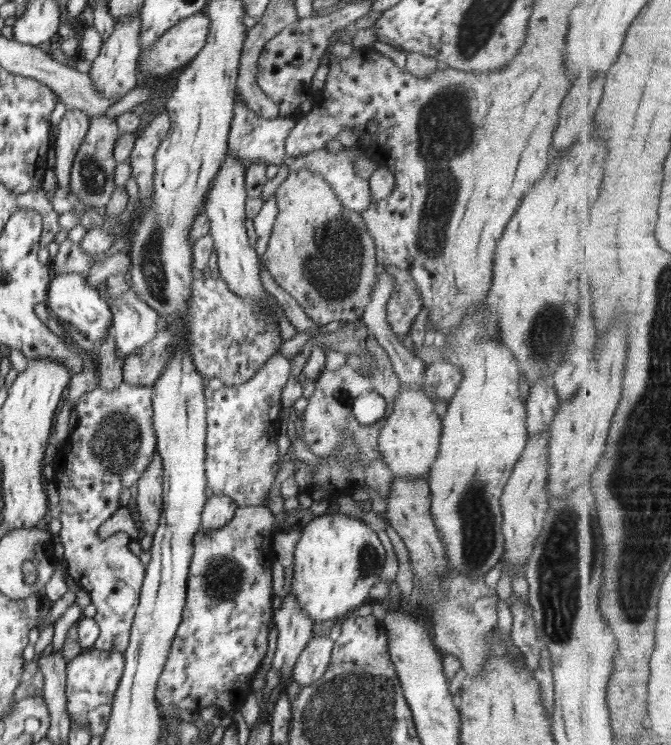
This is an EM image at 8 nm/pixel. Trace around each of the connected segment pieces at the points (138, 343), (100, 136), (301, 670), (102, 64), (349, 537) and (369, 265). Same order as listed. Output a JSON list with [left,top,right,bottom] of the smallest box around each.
[[109,288,159,359],[70,115,120,208],[292,635,334,688],[89,12,141,99],[291,511,386,624],[262,168,376,325]]

